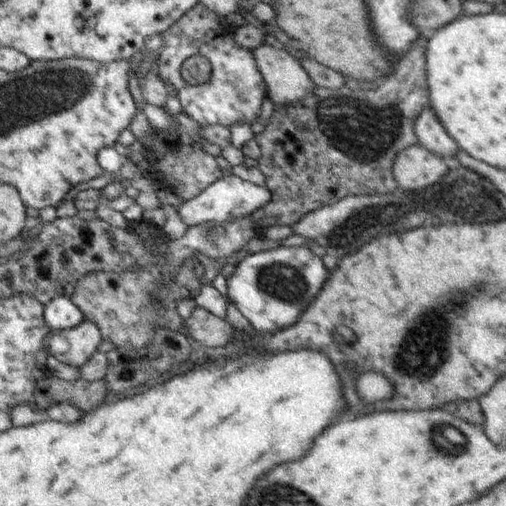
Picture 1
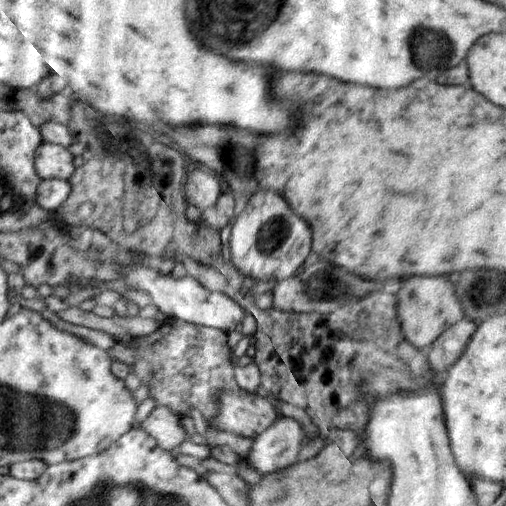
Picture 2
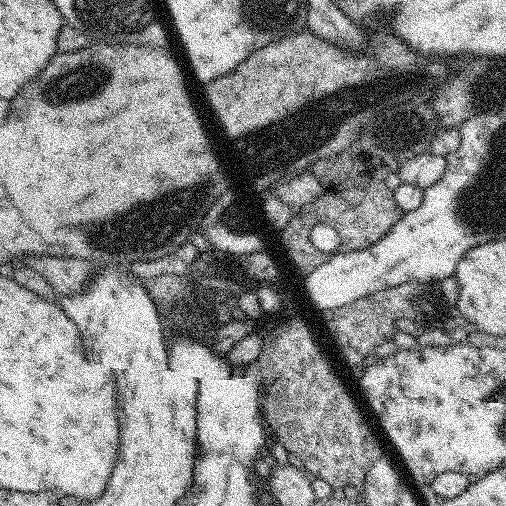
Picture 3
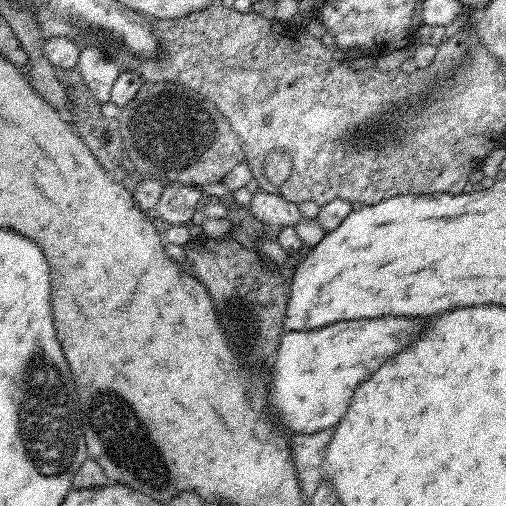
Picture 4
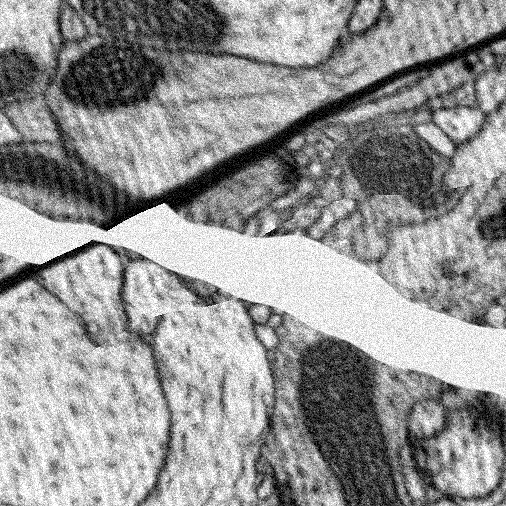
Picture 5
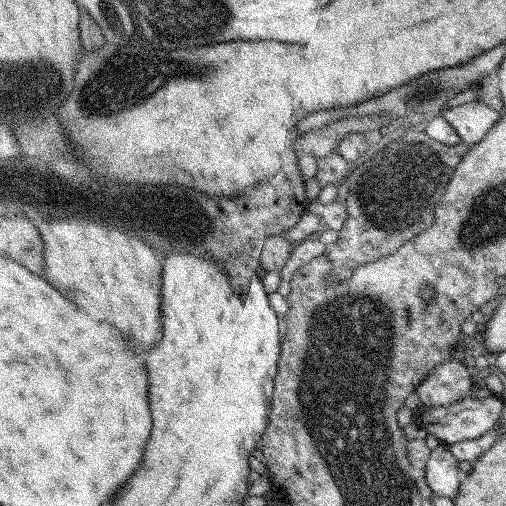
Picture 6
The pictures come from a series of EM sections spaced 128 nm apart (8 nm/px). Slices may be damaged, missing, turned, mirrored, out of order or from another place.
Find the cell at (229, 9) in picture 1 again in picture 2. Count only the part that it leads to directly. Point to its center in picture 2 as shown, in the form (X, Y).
(231, 488)

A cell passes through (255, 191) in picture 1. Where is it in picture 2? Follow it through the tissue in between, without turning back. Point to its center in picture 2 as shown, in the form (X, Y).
(189, 301)

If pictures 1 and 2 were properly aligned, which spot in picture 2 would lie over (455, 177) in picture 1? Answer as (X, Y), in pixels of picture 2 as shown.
(465, 310)

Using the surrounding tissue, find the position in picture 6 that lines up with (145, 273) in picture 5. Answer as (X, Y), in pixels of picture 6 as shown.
(186, 282)

